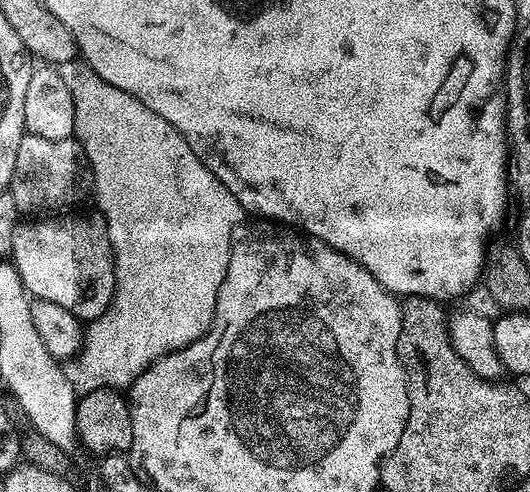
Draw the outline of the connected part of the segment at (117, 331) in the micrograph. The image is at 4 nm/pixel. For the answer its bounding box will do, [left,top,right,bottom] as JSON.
[61,59,245,395]

